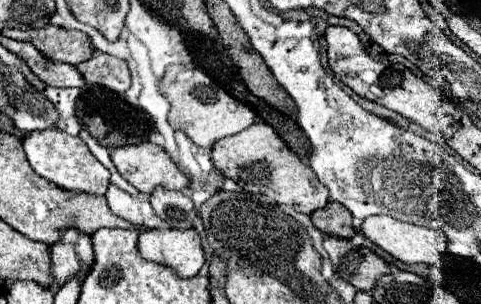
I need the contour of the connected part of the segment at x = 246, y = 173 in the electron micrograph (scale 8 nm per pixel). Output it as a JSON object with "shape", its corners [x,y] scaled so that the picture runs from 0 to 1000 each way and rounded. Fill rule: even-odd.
{"shape":[[[536,398],[482,451],[466,451],[445,477],[441,530],[457,569],[486,589],[507,628],[545,635],[561,661],[607,674],[624,701],[644,707],[657,688],[678,681],[686,661],[682,622],[661,595],[657,569],[636,536],[628,536],[611,497],[603,497],[603,484],[557,405]]]}

